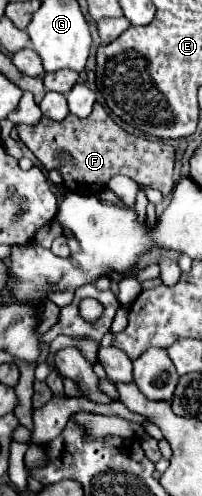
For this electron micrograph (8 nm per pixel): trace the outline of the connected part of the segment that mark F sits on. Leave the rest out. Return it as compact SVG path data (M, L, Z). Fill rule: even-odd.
M101 104L93 106L89 118L79 120L69 114L63 122L55 122L51 118L41 118L35 126L17 126L17 134L21 142L37 156L37 160L45 166L45 170L59 170L63 178L63 186L75 194L99 194L107 182L117 176L125 174L139 184L149 184L151 188L159 190L165 198L171 194L175 180L173 180L173 162L175 150L165 144L157 142L155 138L147 136L133 136L125 132L113 118L105 112ZM59 150L65 150L73 156L71 162L61 162L55 158Z

